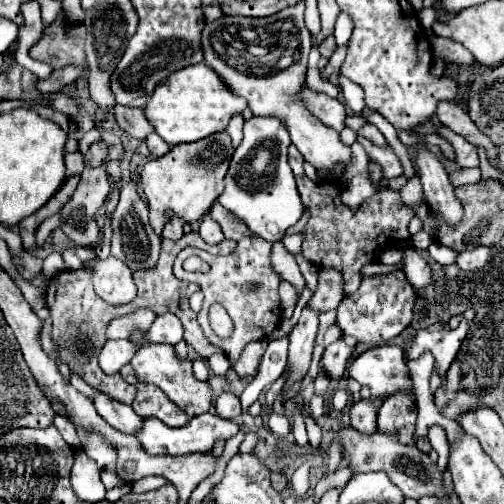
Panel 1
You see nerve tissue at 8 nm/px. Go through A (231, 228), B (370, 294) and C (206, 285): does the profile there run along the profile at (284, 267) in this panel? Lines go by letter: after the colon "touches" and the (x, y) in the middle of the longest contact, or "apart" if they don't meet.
A: apart
B: apart
C: touches (272, 265)

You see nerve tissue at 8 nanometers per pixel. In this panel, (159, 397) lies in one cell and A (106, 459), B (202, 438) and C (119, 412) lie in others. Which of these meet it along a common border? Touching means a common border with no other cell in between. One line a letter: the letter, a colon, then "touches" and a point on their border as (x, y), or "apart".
A: apart
B: touches (165, 423)
C: touches (135, 412)

